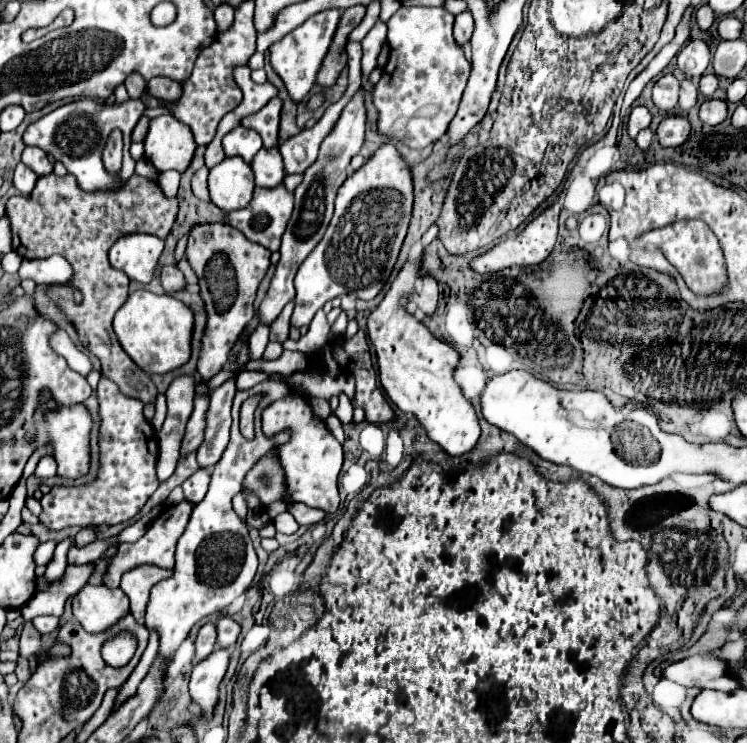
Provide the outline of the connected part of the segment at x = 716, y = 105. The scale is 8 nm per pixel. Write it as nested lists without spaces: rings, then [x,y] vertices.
[[[705,100],[699,108],[699,118],[705,122],[705,124],[719,124],[723,122],[727,116],[727,104],[723,100]]]

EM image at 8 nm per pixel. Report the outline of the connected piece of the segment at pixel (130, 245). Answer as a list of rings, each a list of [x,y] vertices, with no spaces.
[[[127,234],[119,238],[109,250],[109,262],[113,268],[125,272],[131,280],[151,282],[157,260],[163,250],[163,240],[153,234]]]

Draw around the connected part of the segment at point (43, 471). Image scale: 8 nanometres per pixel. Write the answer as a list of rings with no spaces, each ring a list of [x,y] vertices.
[[[45,456],[45,458],[39,460],[37,470],[35,470],[35,476],[37,476],[39,480],[47,480],[47,478],[53,478],[55,472],[57,472],[57,464],[53,462],[51,456]]]

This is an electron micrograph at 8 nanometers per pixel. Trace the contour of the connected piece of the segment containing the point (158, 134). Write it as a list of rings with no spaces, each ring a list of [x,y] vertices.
[[[169,114],[151,120],[143,144],[145,144],[145,158],[159,172],[177,170],[183,174],[191,166],[191,160],[197,150],[197,142],[193,138],[191,128]]]

